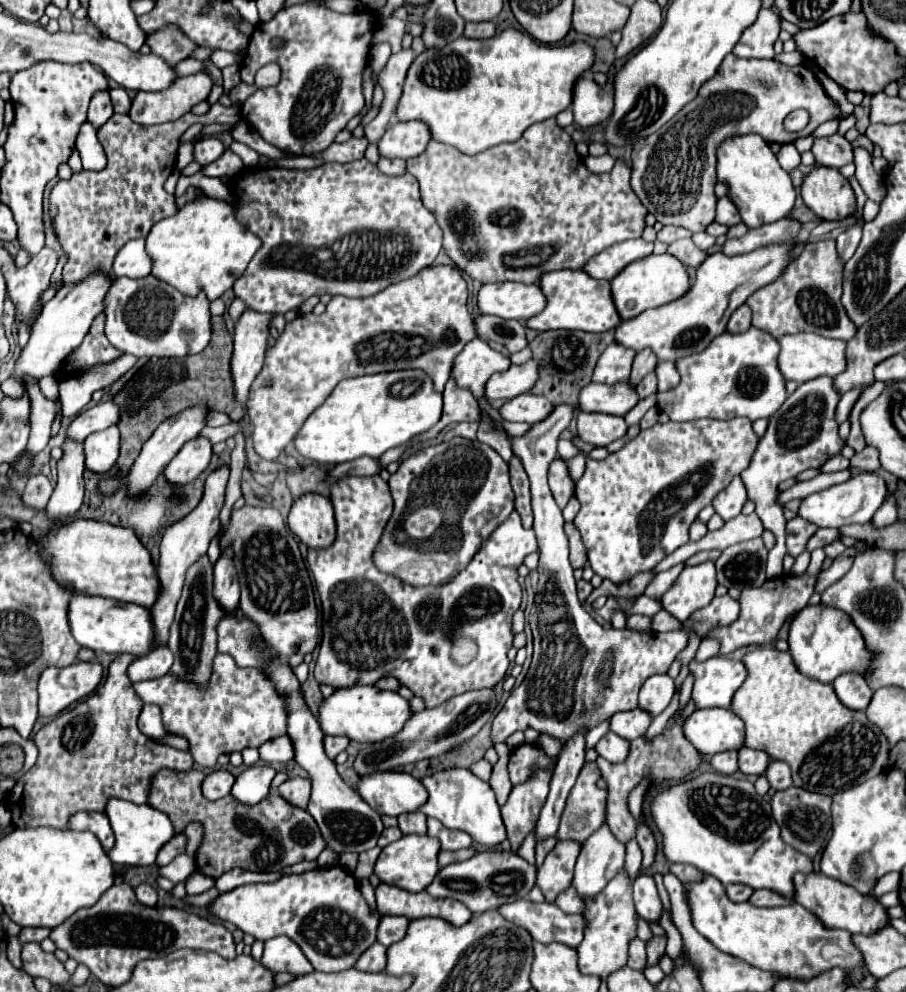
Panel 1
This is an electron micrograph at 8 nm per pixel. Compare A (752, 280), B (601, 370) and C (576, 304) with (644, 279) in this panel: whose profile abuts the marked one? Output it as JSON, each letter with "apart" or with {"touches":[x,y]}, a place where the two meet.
{"A":{"touches":[660,305]},"B":"apart","C":{"touches":[614,303]}}

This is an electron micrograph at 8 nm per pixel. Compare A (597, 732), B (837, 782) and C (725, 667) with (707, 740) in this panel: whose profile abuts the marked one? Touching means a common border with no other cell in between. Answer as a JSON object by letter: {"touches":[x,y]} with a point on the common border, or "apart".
{"A":"apart","B":{"touches":[743,723]},"C":{"touches":[714,707]}}

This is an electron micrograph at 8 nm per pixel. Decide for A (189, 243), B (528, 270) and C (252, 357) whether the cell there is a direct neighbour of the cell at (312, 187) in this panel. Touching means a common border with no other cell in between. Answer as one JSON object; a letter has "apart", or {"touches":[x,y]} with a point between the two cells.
{"A":{"touches":[254,234]},"B":{"touches":[427,208]},"C":{"touches":[258,312]}}

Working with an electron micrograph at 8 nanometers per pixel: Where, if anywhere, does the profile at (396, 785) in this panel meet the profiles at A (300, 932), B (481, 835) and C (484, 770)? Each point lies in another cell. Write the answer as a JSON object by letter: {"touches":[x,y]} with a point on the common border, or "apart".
{"A":"apart","B":{"touches":[427,793]},"C":"apart"}

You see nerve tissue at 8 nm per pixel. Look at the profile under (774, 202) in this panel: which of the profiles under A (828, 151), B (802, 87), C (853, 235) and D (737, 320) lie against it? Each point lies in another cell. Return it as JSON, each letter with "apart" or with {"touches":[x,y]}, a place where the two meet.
{"A":"apart","B":{"touches":[732,137]},"C":"apart","D":"apart"}

